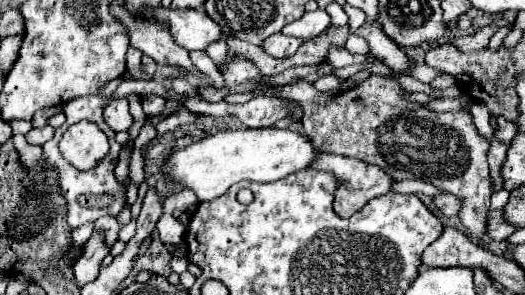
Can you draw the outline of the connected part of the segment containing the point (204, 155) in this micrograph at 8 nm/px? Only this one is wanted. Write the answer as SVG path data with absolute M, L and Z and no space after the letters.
M260 127L260 129L228 129L208 135L182 151L170 155L170 159L162 165L162 171L168 173L174 181L192 189L198 195L198 201L212 201L228 191L230 185L238 181L278 181L286 175L298 173L302 169L312 167L312 163L322 155L322 149L314 147L314 143L296 131L276 129L276 127Z

